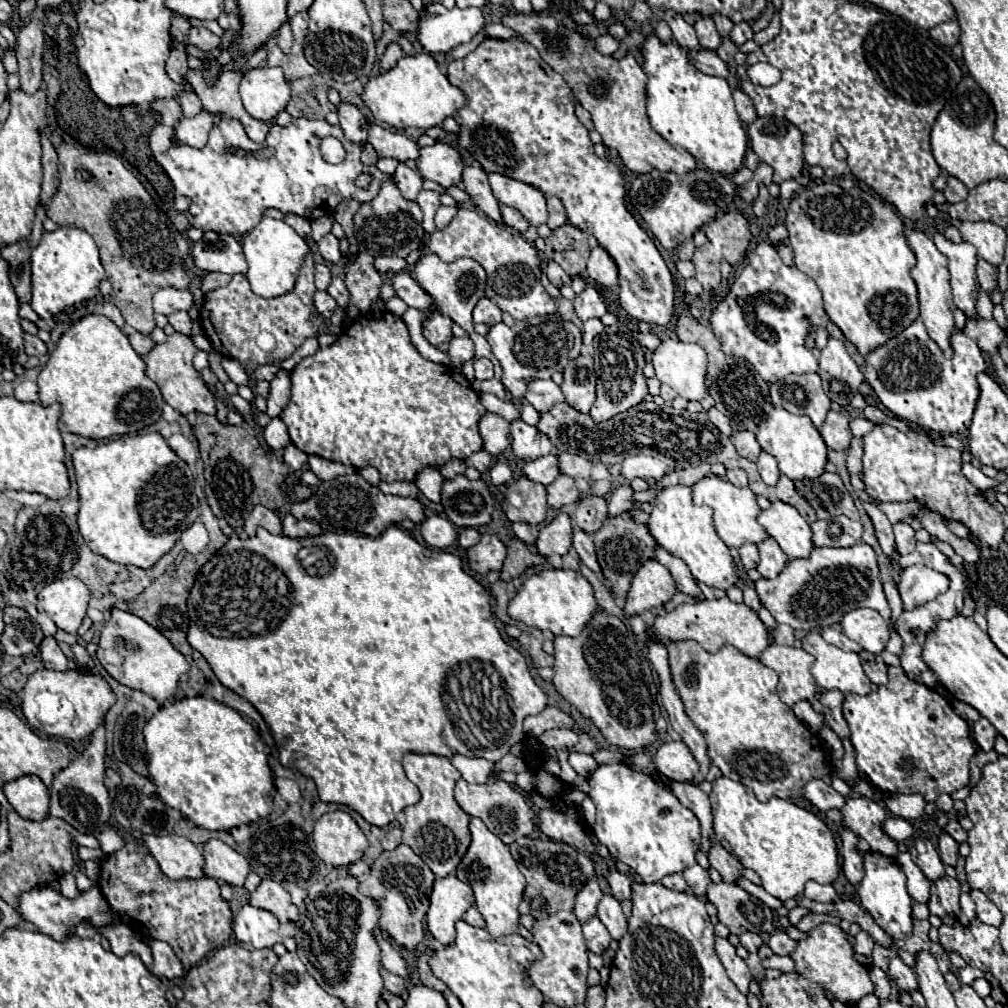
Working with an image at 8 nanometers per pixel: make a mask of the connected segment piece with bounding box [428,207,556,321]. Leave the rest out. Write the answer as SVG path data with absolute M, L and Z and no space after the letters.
M458 207L458 213L448 227L434 229L428 235L428 249L444 263L452 263L460 257L476 259L486 271L486 297L502 311L510 313L516 321L556 311L556 303L540 281L542 259L536 247L530 245L518 231L512 231L510 227L484 217L476 209Z

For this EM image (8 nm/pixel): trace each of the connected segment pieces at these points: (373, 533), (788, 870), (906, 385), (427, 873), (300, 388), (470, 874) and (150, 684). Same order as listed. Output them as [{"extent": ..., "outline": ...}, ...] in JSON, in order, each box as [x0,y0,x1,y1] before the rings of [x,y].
[{"extent":[290,473,426,537],"outline":[[[358,473],[318,483],[314,487],[314,495],[308,501],[294,503],[290,513],[296,519],[318,521],[324,531],[362,533],[362,535],[370,535],[370,537],[378,537],[388,525],[400,523],[402,519],[410,519],[414,523],[422,523],[426,519],[424,509],[418,499],[386,495],[378,487],[368,485]]]},{"extent":[710,777,840,901],"outline":[[[720,777],[712,783],[710,805],[718,843],[744,867],[756,871],[762,879],[762,887],[776,899],[786,901],[800,897],[810,879],[832,883],[838,877],[840,865],[834,835],[814,813],[780,797],[762,803],[748,787],[728,777]]]},{"extent":[860,319,988,437],"outline":[[[916,319],[900,335],[870,351],[864,357],[866,361],[860,371],[882,405],[896,417],[912,421],[930,431],[966,437],[976,409],[976,399],[980,397],[976,375],[988,369],[988,361],[976,341],[966,337],[962,331],[952,335],[950,345],[954,355],[946,359],[940,347],[936,347],[936,341],[928,335],[924,323]]]},{"extent":[360,845,434,949],"outline":[[[400,845],[394,851],[384,851],[370,869],[368,879],[360,881],[360,891],[378,901],[382,915],[380,927],[406,949],[414,949],[424,937],[424,917],[428,911],[428,897],[432,893],[434,873],[430,867],[408,847]]]},{"extent":[280,309,484,481],"outline":[[[376,309],[376,311],[368,311],[364,313],[360,319],[352,321],[350,327],[346,331],[342,331],[342,335],[328,347],[320,347],[312,357],[304,357],[292,371],[290,371],[290,379],[292,379],[292,397],[290,403],[284,407],[284,411],[280,413],[280,419],[286,423],[288,427],[288,435],[292,439],[292,443],[304,451],[306,455],[318,455],[330,461],[338,461],[350,467],[364,467],[364,465],[374,465],[380,471],[382,481],[414,481],[416,473],[426,467],[426,465],[434,465],[440,467],[444,465],[448,459],[466,459],[472,453],[482,449],[482,437],[478,433],[478,419],[484,415],[484,407],[478,401],[478,393],[472,389],[472,385],[466,381],[466,377],[456,371],[456,369],[448,369],[446,365],[438,365],[432,363],[428,359],[424,359],[416,347],[412,347],[408,329],[404,325],[404,321],[392,313],[388,313],[386,309]]]},{"extent":[456,817,526,937],"outline":[[[476,817],[470,819],[470,833],[472,833],[472,843],[464,859],[456,867],[456,875],[460,881],[472,887],[476,897],[476,907],[486,921],[486,931],[492,937],[518,933],[518,917],[520,917],[518,905],[526,887],[524,875],[518,871],[508,845],[502,843],[492,831],[488,831],[480,819]]]},{"extent":[96,609,188,703],"outline":[[[112,609],[110,619],[104,625],[96,657],[118,683],[144,691],[158,703],[164,703],[176,693],[180,675],[188,671],[188,661],[184,659],[184,655],[178,653],[160,631],[150,627],[140,617],[120,609]]]}]

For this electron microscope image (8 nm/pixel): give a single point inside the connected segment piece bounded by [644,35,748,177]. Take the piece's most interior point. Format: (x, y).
(691, 110)

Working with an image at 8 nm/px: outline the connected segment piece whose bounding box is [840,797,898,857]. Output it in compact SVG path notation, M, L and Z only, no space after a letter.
M850 797L846 805L840 809L842 823L852 829L858 837L866 839L872 851L882 853L886 857L896 857L896 843L882 831L882 823L886 819L886 811L872 799L866 797Z

